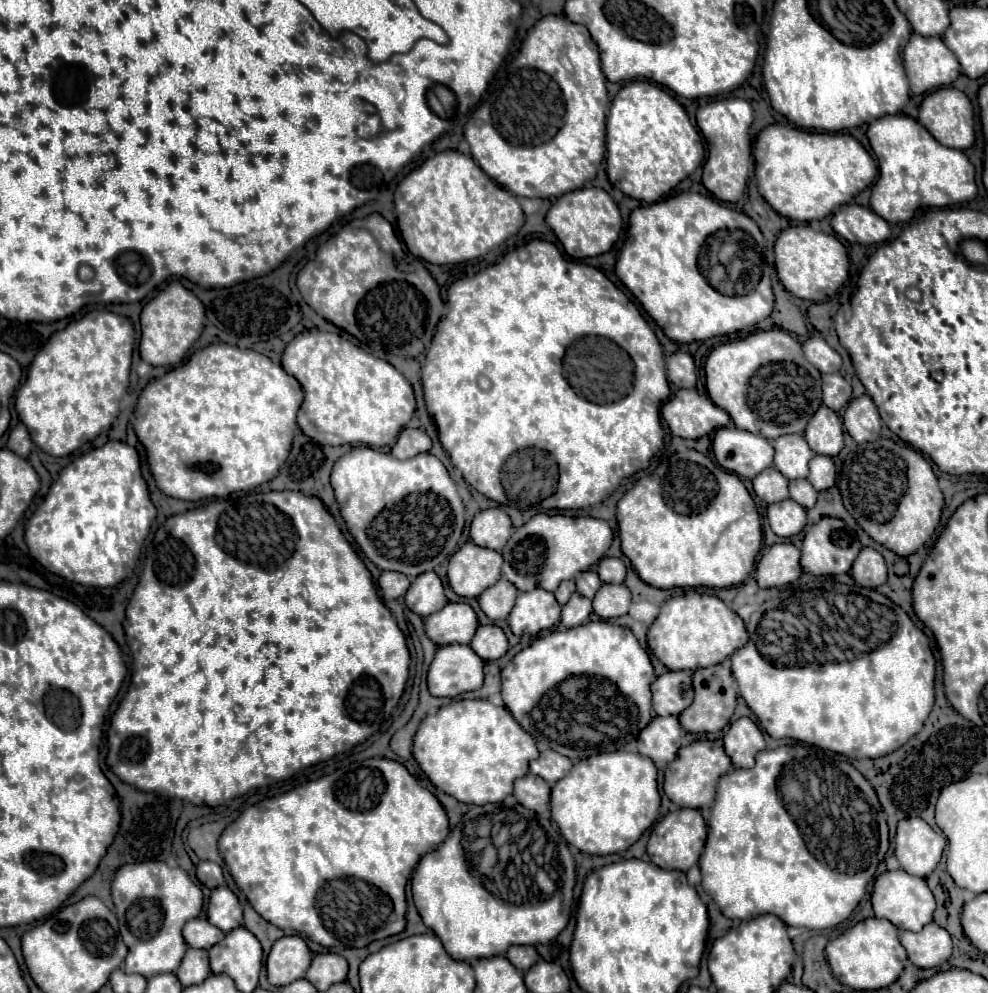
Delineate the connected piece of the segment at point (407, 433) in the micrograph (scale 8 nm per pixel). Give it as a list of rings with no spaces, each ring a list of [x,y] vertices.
[[[404,429],[390,453],[396,459],[410,459],[414,455],[428,453],[430,447],[432,447],[432,439],[422,429]]]

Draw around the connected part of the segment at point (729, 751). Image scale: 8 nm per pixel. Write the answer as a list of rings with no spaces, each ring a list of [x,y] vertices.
[[[748,717],[736,719],[728,733],[724,735],[724,751],[730,757],[734,767],[748,769],[754,763],[754,755],[766,747],[766,741],[756,727],[756,723]]]

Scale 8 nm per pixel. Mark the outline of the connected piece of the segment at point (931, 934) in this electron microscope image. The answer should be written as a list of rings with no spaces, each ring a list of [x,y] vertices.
[[[928,923],[922,931],[902,931],[900,943],[908,953],[908,959],[922,969],[932,969],[946,963],[952,957],[952,939],[948,931]]]

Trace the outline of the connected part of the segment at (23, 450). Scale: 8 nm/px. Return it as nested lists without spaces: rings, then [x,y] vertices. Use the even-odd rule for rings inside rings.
[[[22,423],[10,431],[10,435],[8,435],[8,449],[14,451],[20,457],[28,457],[30,455],[32,439],[30,439],[30,435],[28,435],[28,431],[26,431],[26,427]]]

